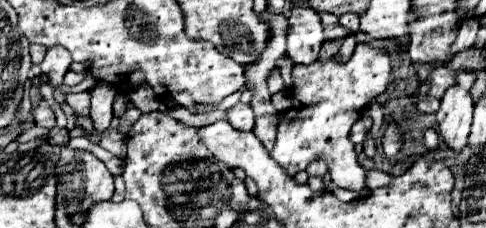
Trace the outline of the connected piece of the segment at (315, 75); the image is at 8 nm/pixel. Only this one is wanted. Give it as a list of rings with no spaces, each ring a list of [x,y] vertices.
[[[358,43],[352,57],[344,63],[334,55],[328,61],[316,59],[316,63],[310,65],[294,65],[290,97],[304,105],[280,113],[278,135],[270,151],[272,159],[288,171],[288,175],[296,175],[320,159],[326,161],[328,173],[338,187],[350,191],[364,189],[368,169],[358,163],[358,153],[350,141],[350,127],[362,117],[362,109],[386,89],[390,77],[392,63],[388,51],[372,47],[370,43]]]

